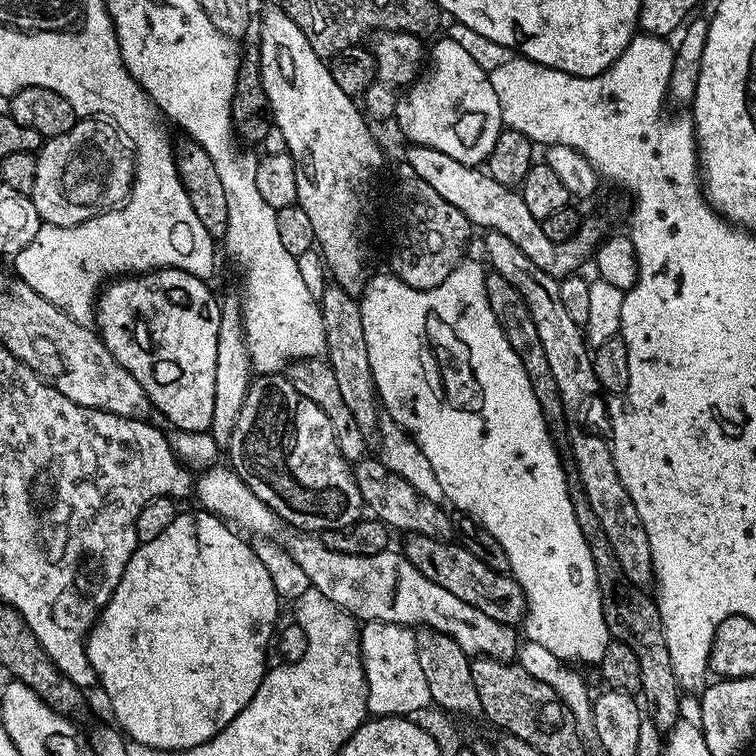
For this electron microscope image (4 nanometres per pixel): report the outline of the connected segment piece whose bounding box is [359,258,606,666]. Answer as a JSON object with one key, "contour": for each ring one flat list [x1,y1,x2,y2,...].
{"contour":[[465,258,457,264,456,269,451,272,438,286,418,290,406,286,396,276,385,274,385,276,373,275,365,283,364,291,359,297,360,313,362,314,362,330,366,334,366,354,370,354,370,370,376,383,376,395,387,419,393,420,399,428,411,436,426,454,430,466,434,466,434,475,438,477,438,483,442,485,442,494,445,501,457,508,457,513,467,514,485,528,506,550,508,559,508,572,520,584,528,600,527,615,522,621,522,632,524,632,531,643,550,650,554,658,565,661,573,666,580,664,599,665,604,645,606,643,606,629,604,627,604,611,602,610,602,598,598,578,594,570,594,558,590,554,590,546,586,538,582,538,582,530,578,530,578,518,574,514,572,497,570,495,570,483,564,468,560,465,560,456,556,453,556,444,552,441,550,425,544,419,542,410,538,406,538,398,534,396,534,390,530,386,530,378,510,342,506,342,506,334,502,334,502,326,498,326,498,318,494,318,494,310,490,310,490,302,486,298,486,286,484,278,486,268,483,263]]}

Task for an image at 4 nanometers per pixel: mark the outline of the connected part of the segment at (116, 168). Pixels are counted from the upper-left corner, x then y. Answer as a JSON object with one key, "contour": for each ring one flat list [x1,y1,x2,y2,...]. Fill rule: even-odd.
{"contour":[[80,118,66,134,47,137,35,153,36,170,34,186,30,193,41,221,45,224,72,228,103,212,109,212,128,199,132,180,136,177,136,161,129,141,115,124,104,118]]}

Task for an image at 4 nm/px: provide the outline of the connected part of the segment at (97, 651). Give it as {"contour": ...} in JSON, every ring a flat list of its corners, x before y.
{"contour":[[181,511,174,522,170,522,169,528,158,534,158,538,154,538,154,542,146,542,137,547,110,602,100,611,100,618,88,633,86,641,88,661,90,666,94,666,99,687,104,687,104,692,108,695,112,716,117,721,112,720,118,725,120,732,133,744,166,750,169,754,210,742,252,701,254,694,258,694,258,686,264,680,266,671,264,647,271,640,273,643,274,633,278,628,276,619,279,618,282,607,280,595,276,593,270,574,266,574,266,566,262,566,262,558,258,558,255,547,251,543,248,545,239,531,233,530,213,512,195,511]]}

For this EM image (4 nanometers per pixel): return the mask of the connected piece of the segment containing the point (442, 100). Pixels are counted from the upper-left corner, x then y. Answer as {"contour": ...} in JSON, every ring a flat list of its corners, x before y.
{"contour":[[441,38,430,48,432,69,403,93,396,105,394,124,413,145,433,147,458,162,480,166,494,150,502,131,498,94,494,94,492,77,485,72,458,42]]}

